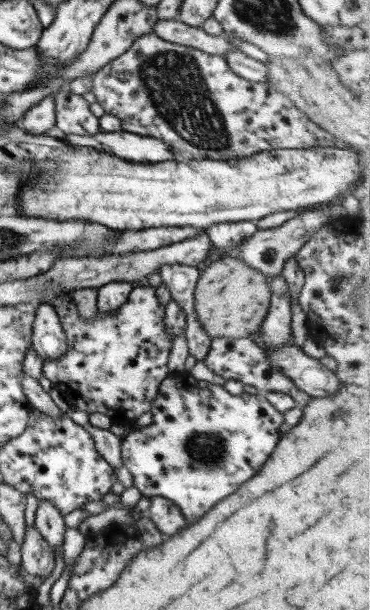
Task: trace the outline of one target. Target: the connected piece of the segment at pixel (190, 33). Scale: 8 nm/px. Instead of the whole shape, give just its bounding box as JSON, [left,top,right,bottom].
[153,19,237,56]

